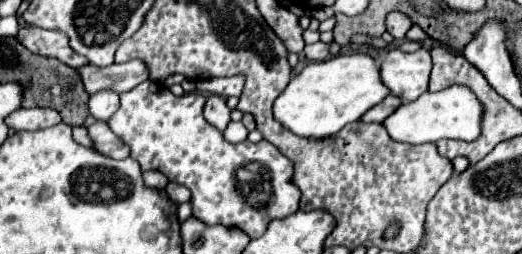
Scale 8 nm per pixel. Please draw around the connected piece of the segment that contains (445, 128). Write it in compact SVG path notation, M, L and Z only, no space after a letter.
M449 86L439 92L425 92L417 98L417 102L401 104L391 116L387 116L383 126L395 142L425 144L437 142L441 138L471 142L481 132L481 102L477 96L473 96L473 92L469 92L469 88Z

